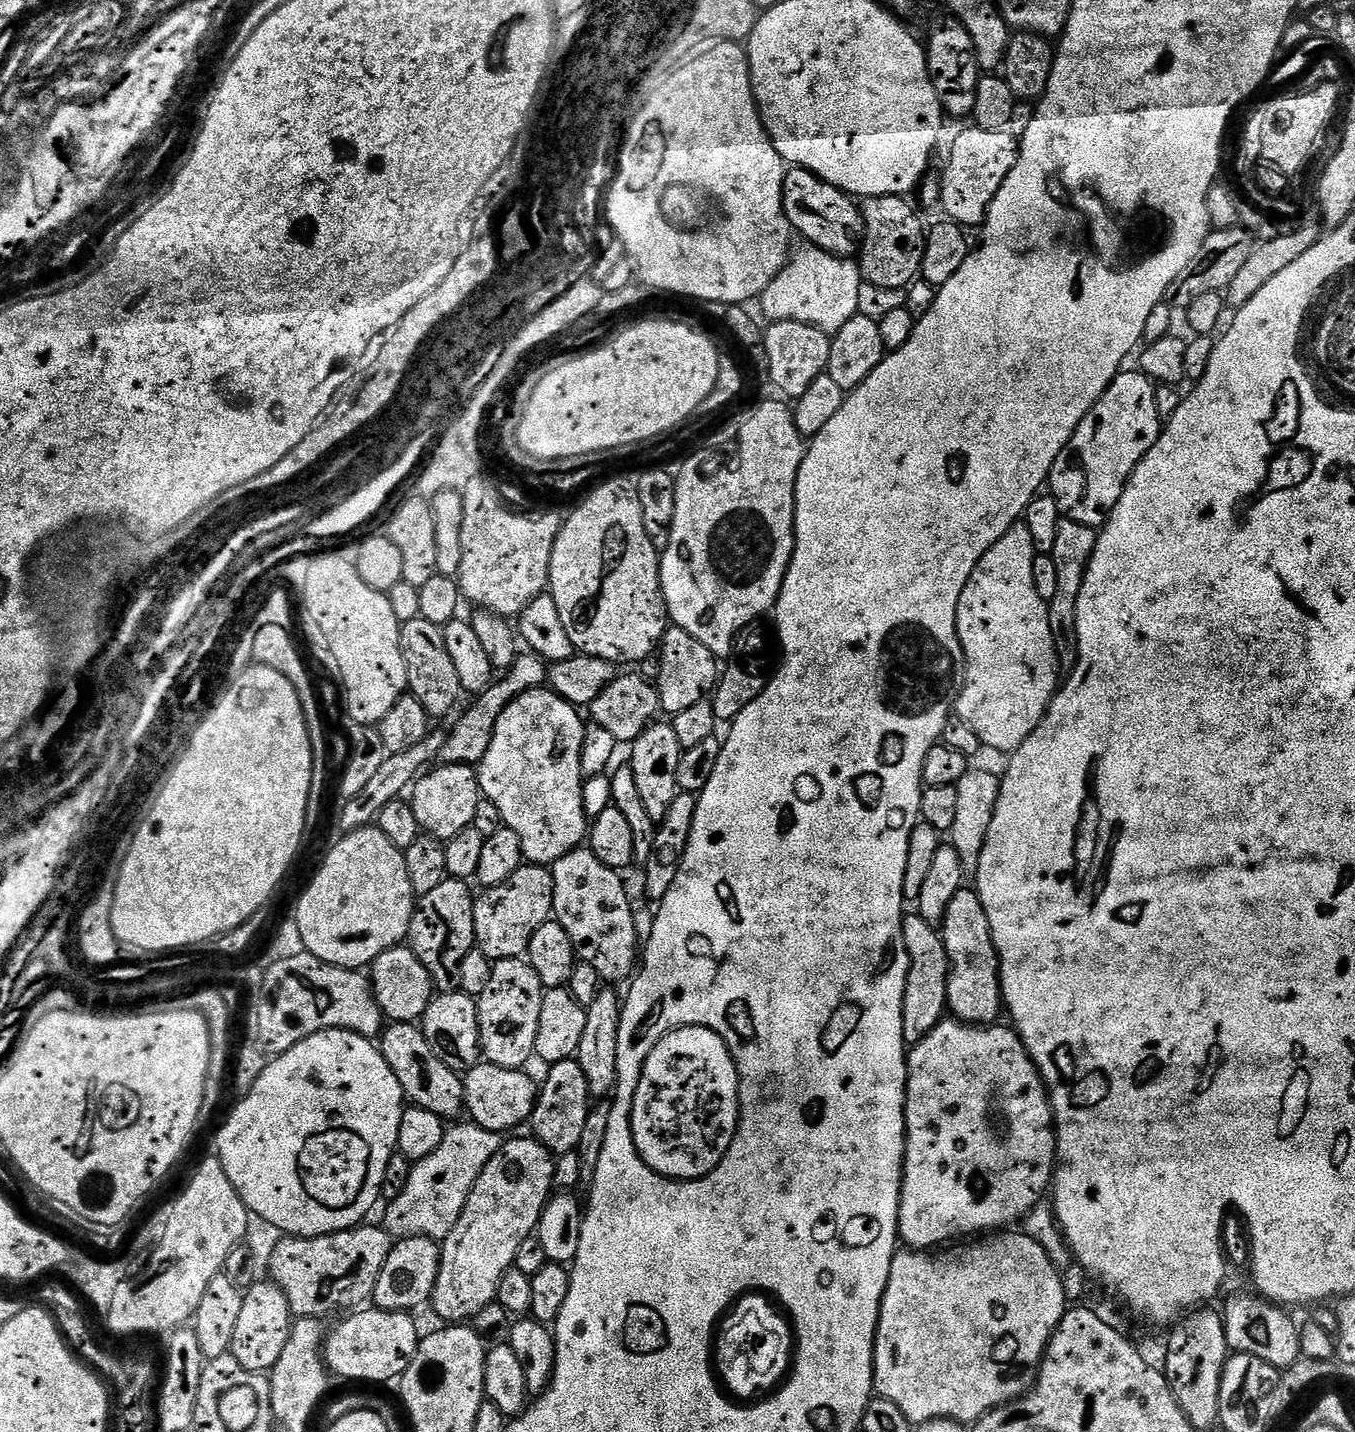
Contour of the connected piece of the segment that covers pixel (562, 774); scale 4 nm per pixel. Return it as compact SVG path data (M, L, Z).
M541 686L508 701L502 710L490 746L480 759L478 775L483 799L498 806L503 827L514 830L522 842L527 863L551 866L563 855L570 854L585 843L590 819L583 810L583 788L586 777L580 771L580 755L584 741L585 721L580 721L577 705L563 700L555 692Z

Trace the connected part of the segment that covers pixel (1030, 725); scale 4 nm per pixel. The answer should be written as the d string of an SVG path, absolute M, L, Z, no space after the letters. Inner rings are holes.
M1022 522L1016 523L1013 528L1006 530L986 554L982 554L982 562L974 566L974 574L970 574L970 582L966 582L966 590L962 590L962 598L958 598L958 614L956 615L956 636L960 639L960 652L962 653L962 668L964 664L964 689L957 691L954 696L954 712L974 734L978 734L981 745L985 749L993 748L996 752L1011 754L1018 746L1032 733L1040 717L1044 714L1044 709L1052 701L1053 696L1058 691L1058 680L1056 684L1056 648L1058 641L1050 630L1050 618L1048 617L1048 605L1038 594L1038 589L1034 587L1034 558L1037 556L1036 547L1030 538L1030 530Z

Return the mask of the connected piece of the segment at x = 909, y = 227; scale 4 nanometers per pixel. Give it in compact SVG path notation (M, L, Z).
M869 196L863 201L864 247L859 257L861 277L876 288L904 288L912 279L917 279L920 270L920 258L926 239L925 225L920 225L914 209L903 196Z

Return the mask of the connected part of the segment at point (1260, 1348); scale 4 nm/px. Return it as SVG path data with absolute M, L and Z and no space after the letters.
M1259 1295L1232 1296L1222 1307L1226 1342L1233 1353L1260 1358L1273 1368L1285 1370L1301 1359L1300 1328L1281 1305L1273 1304Z

